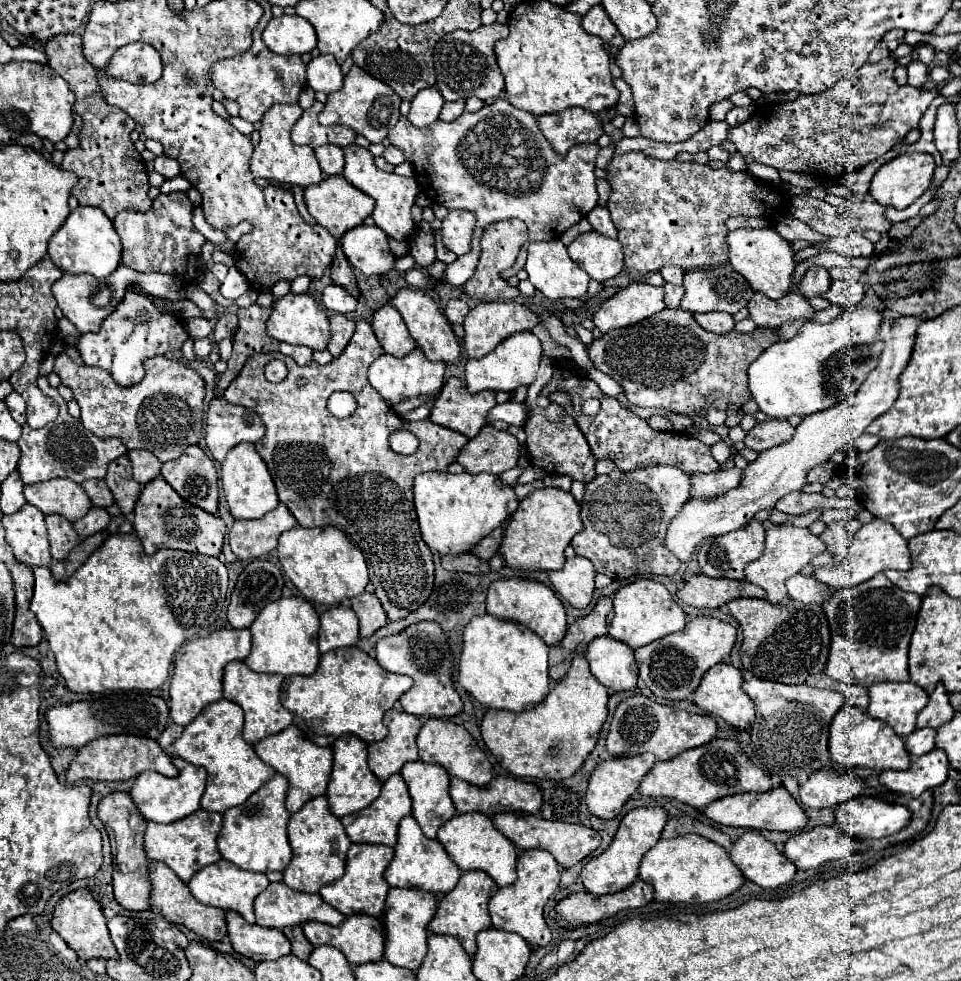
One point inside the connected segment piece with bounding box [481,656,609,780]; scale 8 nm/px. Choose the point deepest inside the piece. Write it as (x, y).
(552, 740)

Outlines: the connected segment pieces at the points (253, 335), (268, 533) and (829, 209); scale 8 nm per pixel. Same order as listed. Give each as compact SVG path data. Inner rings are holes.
M259 304L237 310L239 328L233 336L233 354L227 360L227 370L219 376L219 382L215 386L215 396L223 396L225 388L233 382L233 378L239 374L249 356L253 356L255 352L273 352L279 348L279 342L269 338L265 330L269 314L271 306L263 308Z
M279 504L259 520L237 520L229 532L229 544L233 554L241 560L267 556L277 548L279 536L295 526L297 522L289 508Z
M809 194L805 196L799 196L799 198L793 198L793 204L791 204L791 212L795 218L799 218L801 222L805 222L809 228L813 228L815 232L823 234L823 236L847 236L851 234L853 230L877 230L877 232L887 232L891 228L891 224L883 218L883 208L867 198L863 202L859 200L853 200L847 198L841 206L831 206L827 204L825 200L819 200L819 198L811 198Z

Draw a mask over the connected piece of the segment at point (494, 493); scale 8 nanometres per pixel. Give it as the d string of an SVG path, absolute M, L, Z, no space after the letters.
M423 472L415 478L415 512L425 544L431 552L463 554L483 540L493 528L503 526L505 520L517 510L519 500L511 486L495 474L449 474L449 472Z

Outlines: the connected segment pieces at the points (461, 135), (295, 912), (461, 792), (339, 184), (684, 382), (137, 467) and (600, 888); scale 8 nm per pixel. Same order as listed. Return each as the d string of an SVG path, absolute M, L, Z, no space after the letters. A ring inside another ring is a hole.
M497 98L493 104L487 104L477 112L471 112L471 114L463 112L455 122L435 120L433 124L425 128L417 128L405 116L401 116L395 128L389 130L389 140L391 144L399 146L405 152L407 160L415 166L415 176L421 182L423 190L427 190L435 202L447 208L473 210L477 216L471 252L465 256L459 256L453 264L447 266L443 274L443 282L449 282L453 286L463 286L475 274L475 268L481 256L479 242L481 242L483 230L489 224L499 222L499 220L519 218L529 228L529 242L555 240L555 238L561 238L565 230L569 230L581 218L585 218L587 212L597 206L595 158L601 150L599 144L573 146L569 154L559 156L545 142L545 136L541 134L535 116L525 110L515 108L505 98Z
M271 882L257 898L255 898L255 916L257 916L257 924L265 926L265 928L277 928L283 930L285 926L293 926L293 924L303 924L309 920L315 922L325 922L331 926L337 926L345 920L345 916L337 910L333 910L319 894L305 894L305 892L295 892L289 886L285 886L283 882Z
M497 776L489 788L487 786L473 786L465 780L459 780L459 778L451 778L451 798L455 802L455 808L459 812L471 812L471 810L477 810L477 812L483 812L483 814L495 814L495 812L501 812L501 810L511 810L511 812L529 812L529 814L535 814L539 812L541 804L543 804L543 796L541 796L541 790L531 784L531 782L523 782L523 780L517 780L517 778L503 778L503 776Z
M327 176L319 186L305 188L305 204L317 224L325 226L335 238L341 238L347 230L363 224L363 220L373 212L373 198L345 182L343 176Z
M665 308L643 322L603 334L591 342L587 352L597 370L623 386L631 404L703 416L707 404L725 410L727 404L741 406L751 398L747 368L773 342L777 336L771 328L757 328L753 334L711 334L695 322L693 314Z
M129 450L129 460L133 464L133 478L143 486L161 474L159 458L149 450Z
M661 806L635 808L635 810L627 812L619 824L619 830L617 830L613 842L609 844L609 848L603 854L599 854L597 858L591 858L583 866L581 882L583 882L585 890L595 896L603 896L603 894L619 892L619 890L631 886L633 880L637 880L637 876L639 876L639 862L641 862L643 854L649 848L653 848L653 844L661 838L661 830L665 828L667 820L669 820L669 814Z

